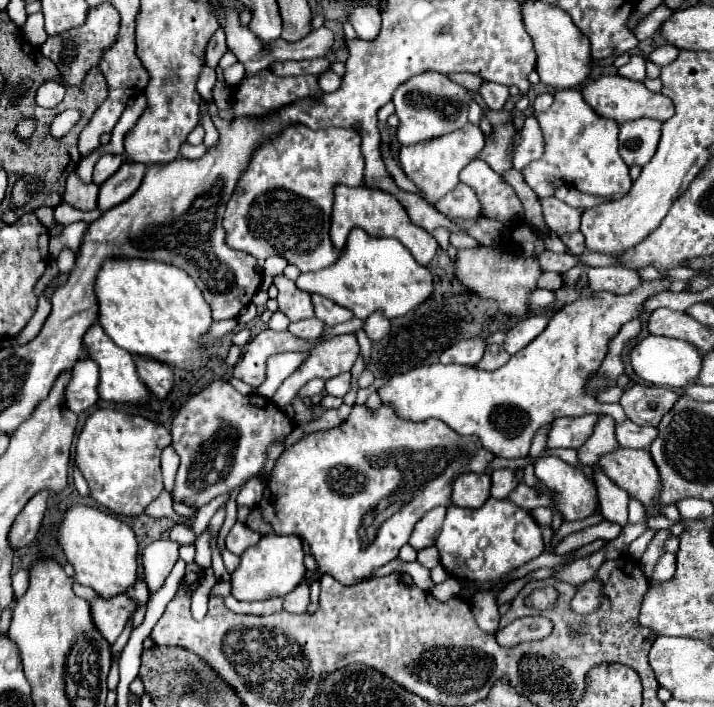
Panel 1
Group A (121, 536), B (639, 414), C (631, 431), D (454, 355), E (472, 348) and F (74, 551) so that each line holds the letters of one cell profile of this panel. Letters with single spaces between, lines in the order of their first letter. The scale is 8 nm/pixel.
A F
B
C
D E

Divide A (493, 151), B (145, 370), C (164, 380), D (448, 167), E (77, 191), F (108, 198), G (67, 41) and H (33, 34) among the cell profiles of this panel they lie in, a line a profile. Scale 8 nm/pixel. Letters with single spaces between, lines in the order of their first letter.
A
B C
D
E
F
G
H

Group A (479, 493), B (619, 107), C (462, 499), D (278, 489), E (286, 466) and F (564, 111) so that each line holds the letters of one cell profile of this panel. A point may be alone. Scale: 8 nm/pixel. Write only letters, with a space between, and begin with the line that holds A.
A C
B
D E
F

